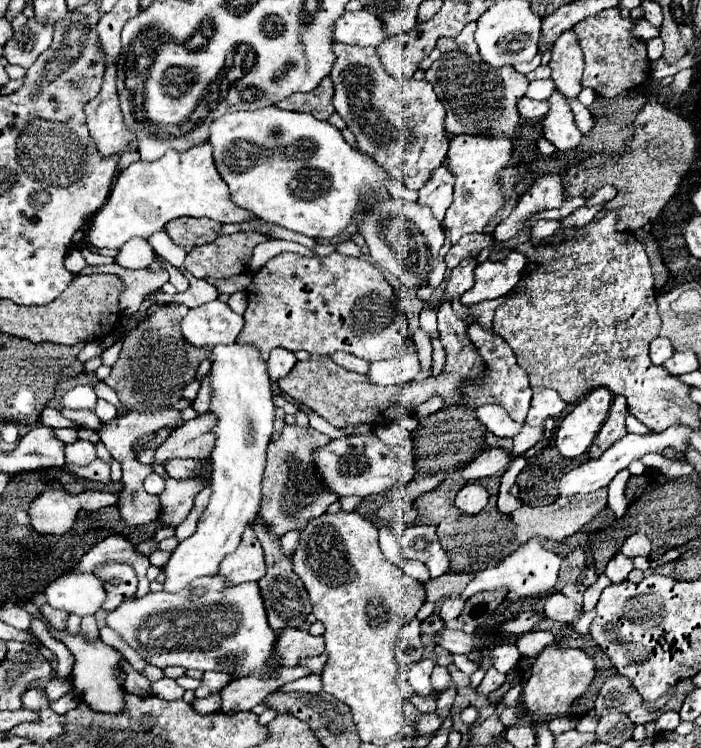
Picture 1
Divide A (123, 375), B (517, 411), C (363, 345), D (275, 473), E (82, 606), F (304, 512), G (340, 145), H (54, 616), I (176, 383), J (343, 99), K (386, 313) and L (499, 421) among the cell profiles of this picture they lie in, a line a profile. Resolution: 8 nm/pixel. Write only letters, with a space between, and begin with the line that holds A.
A I
B
C K
D F
E
G
H
J
L

